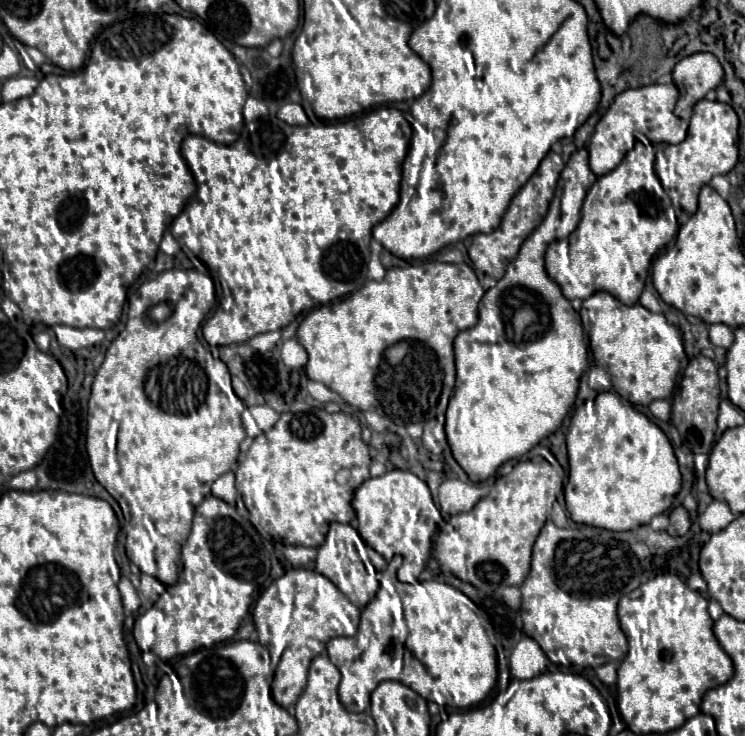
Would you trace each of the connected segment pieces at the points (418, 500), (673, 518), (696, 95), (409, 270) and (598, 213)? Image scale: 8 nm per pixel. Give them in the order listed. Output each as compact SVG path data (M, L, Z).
M390 470L384 476L368 478L354 492L352 506L358 516L358 532L368 546L372 546L386 560L400 555L404 558L402 582L414 582L418 574L424 570L430 548L432 534L437 531L437 521L442 521L439 509L434 506L430 488L424 480L408 470Z
M678 506L670 512L670 526L668 526L668 534L672 536L684 536L690 530L690 516L688 512Z
M698 52L682 58L676 64L672 76L674 76L676 88L680 90L680 98L674 114L688 122L692 116L694 104L702 100L708 90L714 90L722 82L724 70L714 54Z
M429 260L406 268L390 268L384 280L370 280L356 294L314 308L300 322L296 336L310 356L304 368L306 376L326 384L344 402L362 412L374 410L400 426L428 422L436 413L446 412L456 380L454 339L458 332L468 330L478 322L478 304L482 296L484 288L474 270L464 262L442 264Z
M636 142L618 168L600 176L588 190L582 206L582 220L568 238L570 276L552 276L568 300L584 300L592 296L592 292L604 290L622 304L638 302L656 253L680 228L672 202L656 176L655 154L653 144L644 146Z

